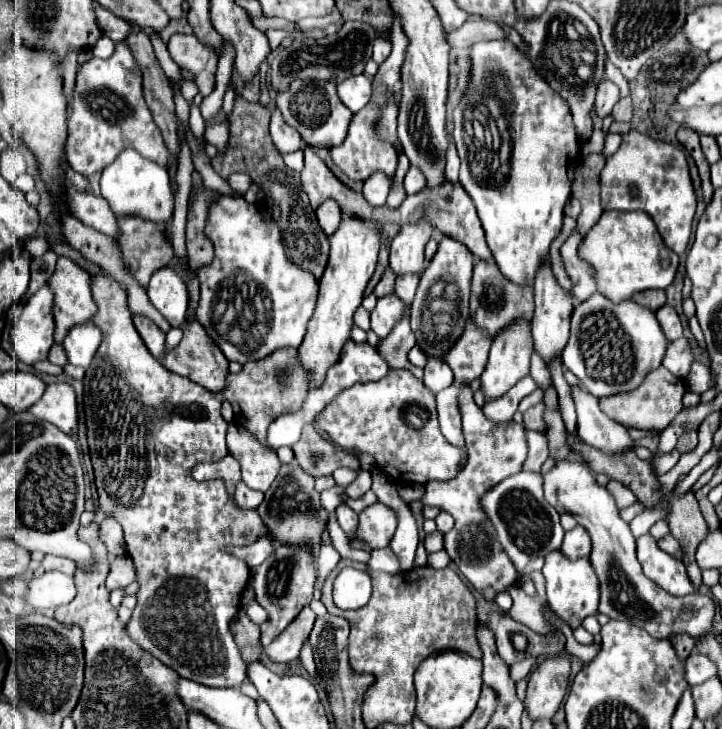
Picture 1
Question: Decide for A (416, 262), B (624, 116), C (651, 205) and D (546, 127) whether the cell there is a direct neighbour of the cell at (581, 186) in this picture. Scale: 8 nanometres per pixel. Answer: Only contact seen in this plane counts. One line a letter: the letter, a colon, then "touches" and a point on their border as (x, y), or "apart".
A: apart
B: apart
C: touches (600, 186)
D: touches (573, 177)

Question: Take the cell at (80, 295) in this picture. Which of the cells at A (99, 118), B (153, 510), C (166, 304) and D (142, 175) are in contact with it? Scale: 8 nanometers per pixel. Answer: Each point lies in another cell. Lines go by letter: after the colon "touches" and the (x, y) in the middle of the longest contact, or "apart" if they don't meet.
A: apart
B: touches (93, 298)
C: apart
D: apart

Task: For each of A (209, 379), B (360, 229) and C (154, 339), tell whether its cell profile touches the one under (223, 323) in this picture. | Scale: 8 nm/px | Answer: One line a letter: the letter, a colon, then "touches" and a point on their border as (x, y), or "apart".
A: touches (211, 337)
B: touches (311, 315)
C: apart

